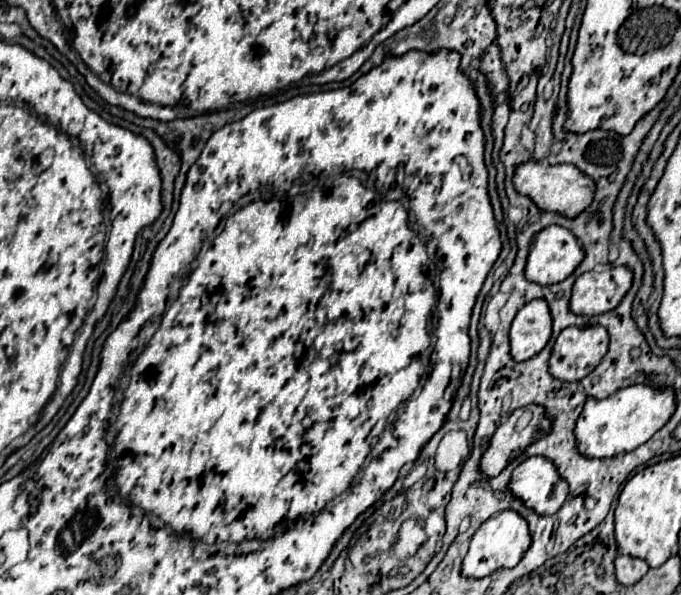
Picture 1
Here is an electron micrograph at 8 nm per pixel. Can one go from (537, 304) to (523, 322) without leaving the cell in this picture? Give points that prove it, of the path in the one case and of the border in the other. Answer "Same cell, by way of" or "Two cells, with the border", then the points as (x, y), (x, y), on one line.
Same cell, by way of (521, 320)

